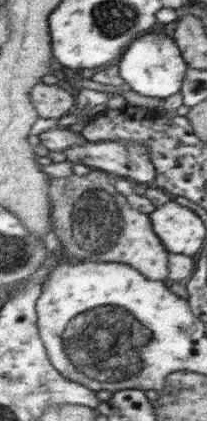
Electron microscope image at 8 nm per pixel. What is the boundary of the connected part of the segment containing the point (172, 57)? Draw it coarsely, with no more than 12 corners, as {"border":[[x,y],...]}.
{"border":[[162,30],[136,39],[119,60],[135,92],[163,100],[191,69]]}

